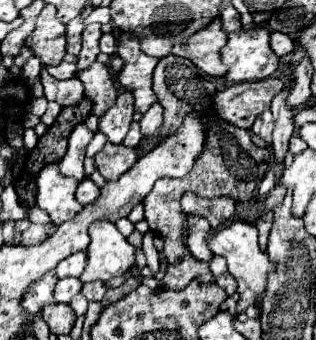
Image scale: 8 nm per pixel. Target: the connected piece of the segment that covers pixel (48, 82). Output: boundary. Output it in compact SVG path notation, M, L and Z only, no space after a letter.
M41 68L41 84L45 88L45 98L55 100L61 106L75 106L83 98L83 84L77 78L57 80L45 68Z

